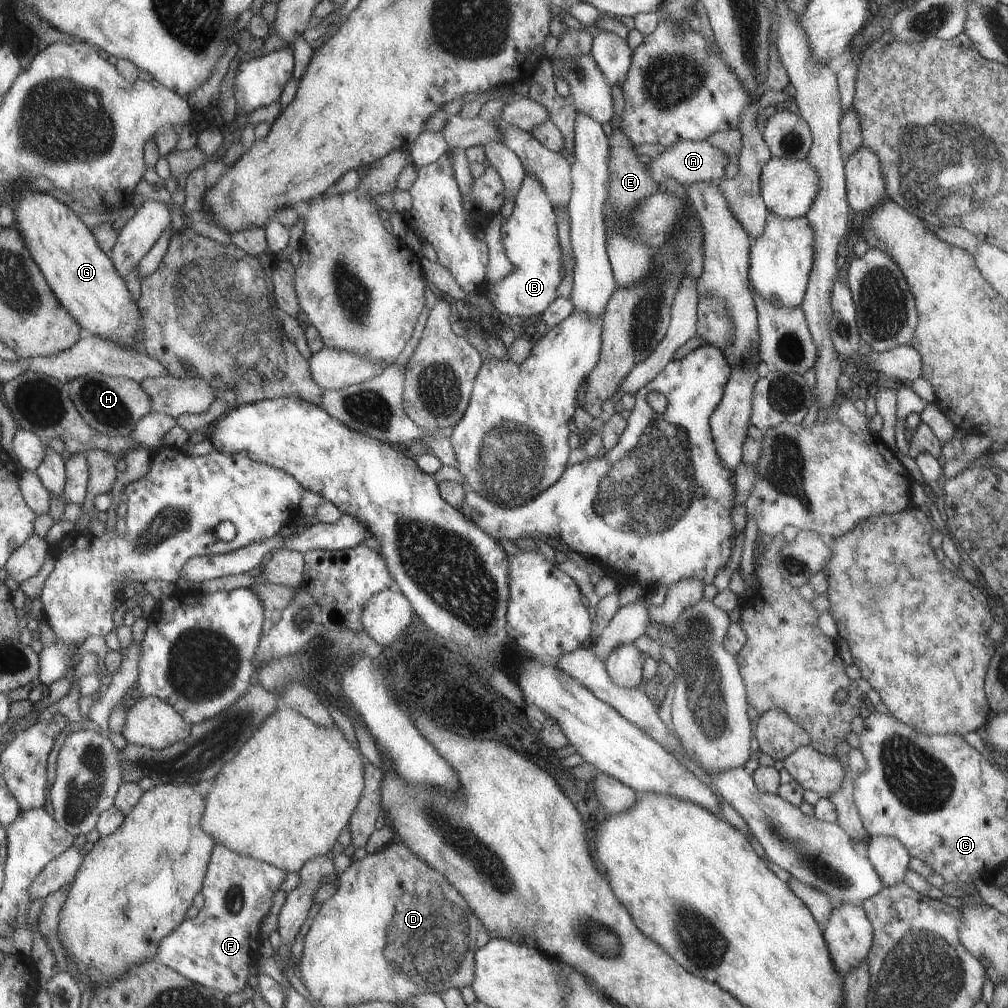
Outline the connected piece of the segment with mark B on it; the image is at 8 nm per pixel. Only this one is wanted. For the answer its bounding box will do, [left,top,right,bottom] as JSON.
[485,174,564,319]

